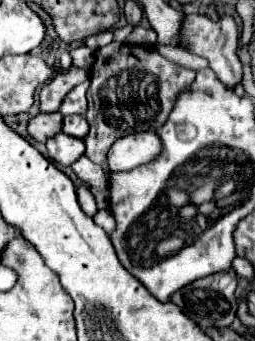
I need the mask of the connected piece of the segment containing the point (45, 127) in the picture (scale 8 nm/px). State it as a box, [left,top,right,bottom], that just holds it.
[29,112,63,142]

